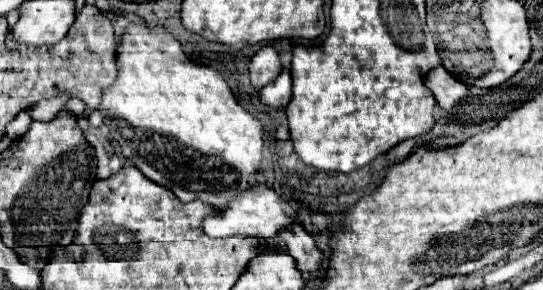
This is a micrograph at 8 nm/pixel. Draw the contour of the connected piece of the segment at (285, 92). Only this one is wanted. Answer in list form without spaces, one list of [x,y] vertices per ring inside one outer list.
[[[282,69],[282,73],[274,79],[274,83],[268,83],[264,89],[260,89],[260,101],[268,107],[286,107],[292,99],[292,79],[290,71]]]

